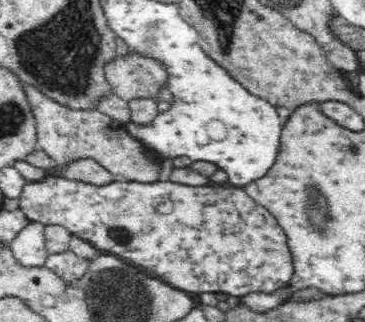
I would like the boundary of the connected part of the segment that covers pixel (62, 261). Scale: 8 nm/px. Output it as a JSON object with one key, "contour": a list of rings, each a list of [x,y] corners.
{"contour":[[[67,249],[50,254],[45,266],[70,283],[83,278],[87,274],[91,262],[91,257],[79,256],[73,250]]]}

